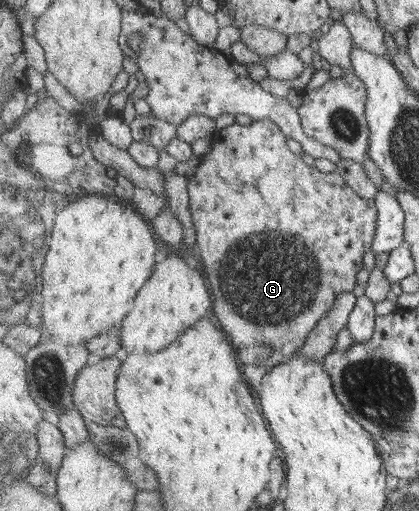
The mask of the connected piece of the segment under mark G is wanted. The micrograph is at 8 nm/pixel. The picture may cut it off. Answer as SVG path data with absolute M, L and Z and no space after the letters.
M263 119L262 121L253 120L250 125L241 126L239 124L234 123L233 125L229 125L223 129L216 129L213 132L212 136L212 149L206 154L202 155L199 158L198 166L196 167L196 171L192 176L188 177L188 193L190 194L190 212L192 216L192 222L194 224L194 230L196 232L196 257L200 261L203 269L207 273L209 292L213 294L214 304L213 309L215 310L215 314L220 321L222 328L229 334L231 334L232 341L236 344L236 349L243 355L243 360L245 363L254 364L257 366L262 366L265 369L270 369L279 363L282 363L287 357L291 356L293 353L296 353L300 350L309 335L313 332L313 329L318 325L318 322L322 320L322 318L331 310L331 307L334 305L336 298L339 296L339 293L347 292L351 290L355 290L357 288L357 274L359 274L359 270L363 267L363 256L372 250L372 246L374 245L375 233L377 233L378 226L378 206L376 202L371 199L364 199L361 195L357 194L353 188L349 187L343 179L338 175L336 171L323 173L319 172L319 170L314 166L309 166L309 164L305 164L302 159L300 159L299 152L296 150L296 146L289 140L288 136L282 131L282 128L271 119Z

